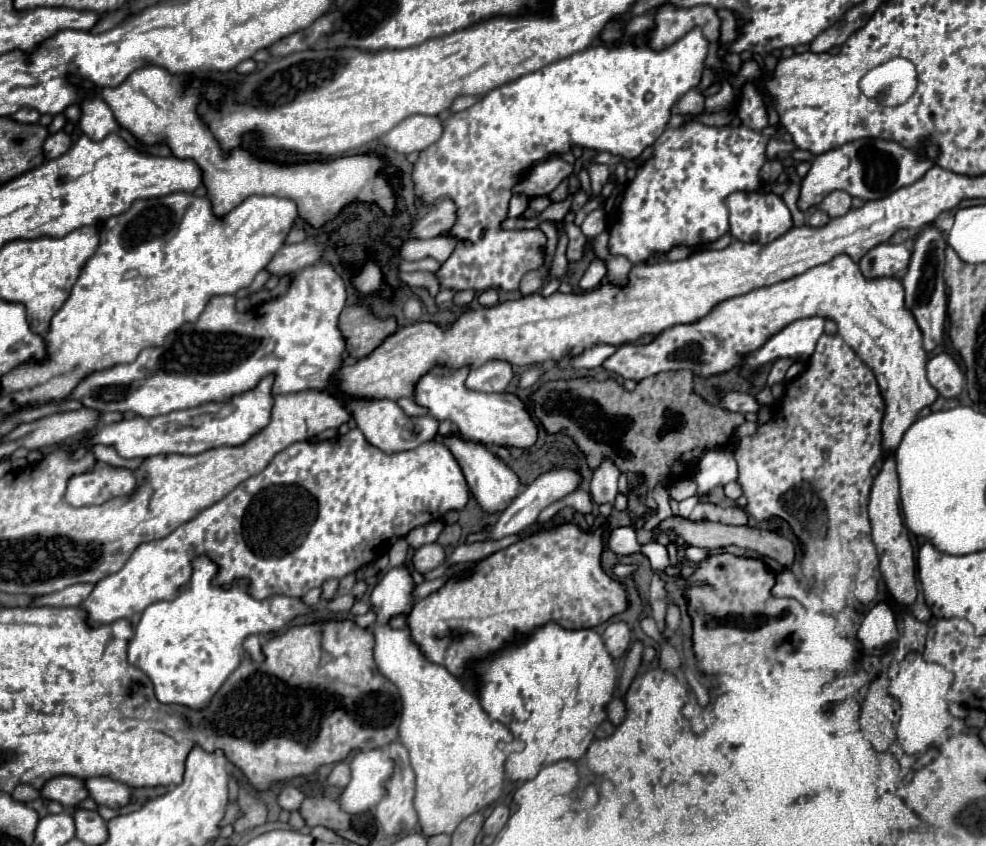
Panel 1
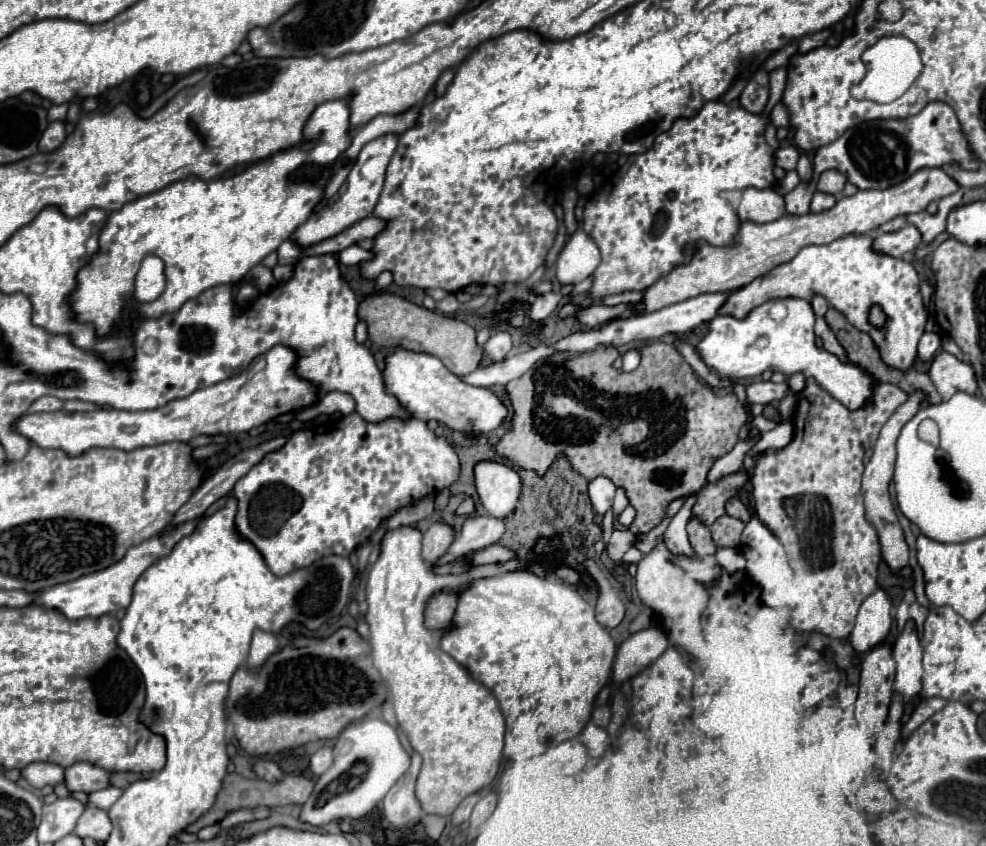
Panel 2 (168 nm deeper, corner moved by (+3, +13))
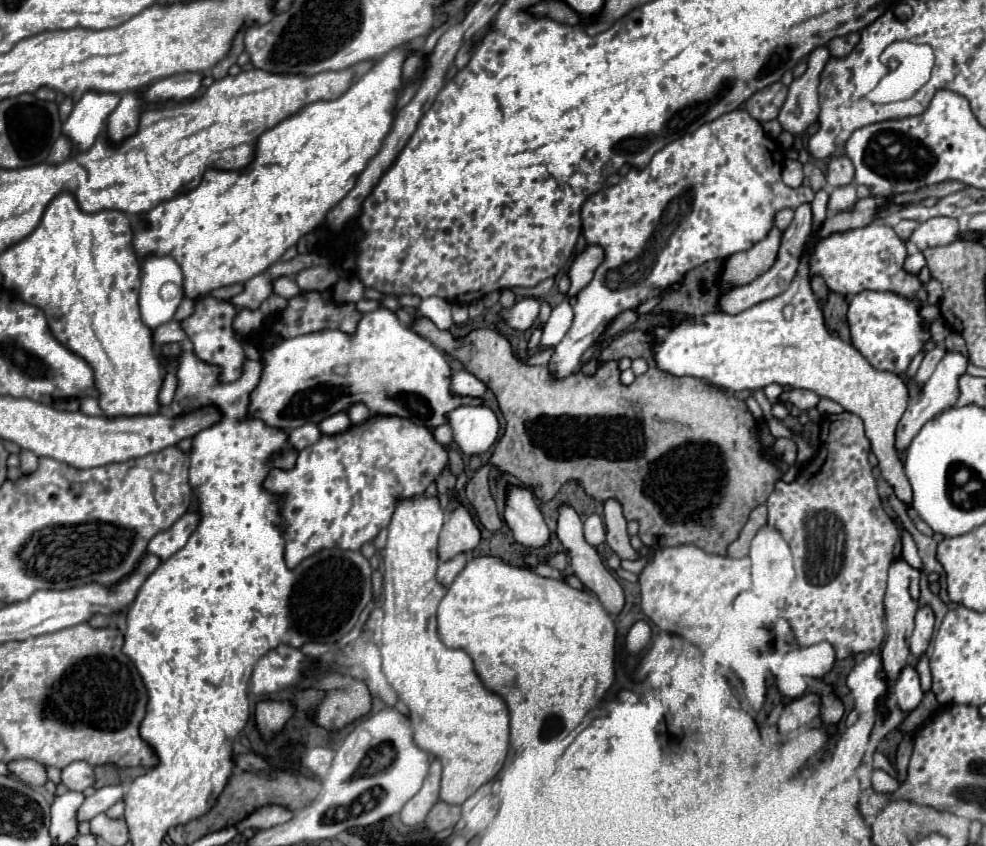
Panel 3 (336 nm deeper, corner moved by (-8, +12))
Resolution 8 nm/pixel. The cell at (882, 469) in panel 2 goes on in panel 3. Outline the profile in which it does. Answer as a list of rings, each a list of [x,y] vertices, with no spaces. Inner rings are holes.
[[[948,351],[946,357],[938,363],[934,375],[920,389],[920,393],[914,399],[910,399],[908,409],[906,409],[906,413],[902,415],[902,419],[896,427],[896,451],[898,453],[906,451],[906,447],[910,445],[910,441],[914,439],[914,435],[922,429],[922,425],[926,421],[930,421],[932,417],[936,417],[938,413],[946,411],[946,409],[950,409],[956,403],[956,399],[958,399],[958,375],[962,375],[964,371],[966,371],[966,357],[960,355],[960,353],[950,353]]]

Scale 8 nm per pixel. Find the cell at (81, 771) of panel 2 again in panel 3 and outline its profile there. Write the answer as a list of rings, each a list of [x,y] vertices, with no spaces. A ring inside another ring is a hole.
[[[74,761],[62,769],[62,783],[70,791],[86,791],[88,787],[94,787],[94,781],[94,767],[86,761]]]

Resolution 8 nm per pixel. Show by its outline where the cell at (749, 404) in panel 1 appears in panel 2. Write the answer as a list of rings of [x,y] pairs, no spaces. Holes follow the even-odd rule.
[[[755,382],[747,386],[747,398],[751,404],[771,404],[773,400],[783,400],[787,396],[787,382],[773,384],[773,382]]]

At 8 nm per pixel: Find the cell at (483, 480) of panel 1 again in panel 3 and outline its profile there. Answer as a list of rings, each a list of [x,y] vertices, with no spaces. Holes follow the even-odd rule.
[[[508,485],[506,489],[506,505],[504,505],[504,521],[506,525],[512,529],[514,533],[514,539],[526,547],[542,547],[548,543],[550,539],[550,529],[538,509],[538,503],[536,503],[536,497],[526,489],[526,487],[520,487],[520,485]]]

